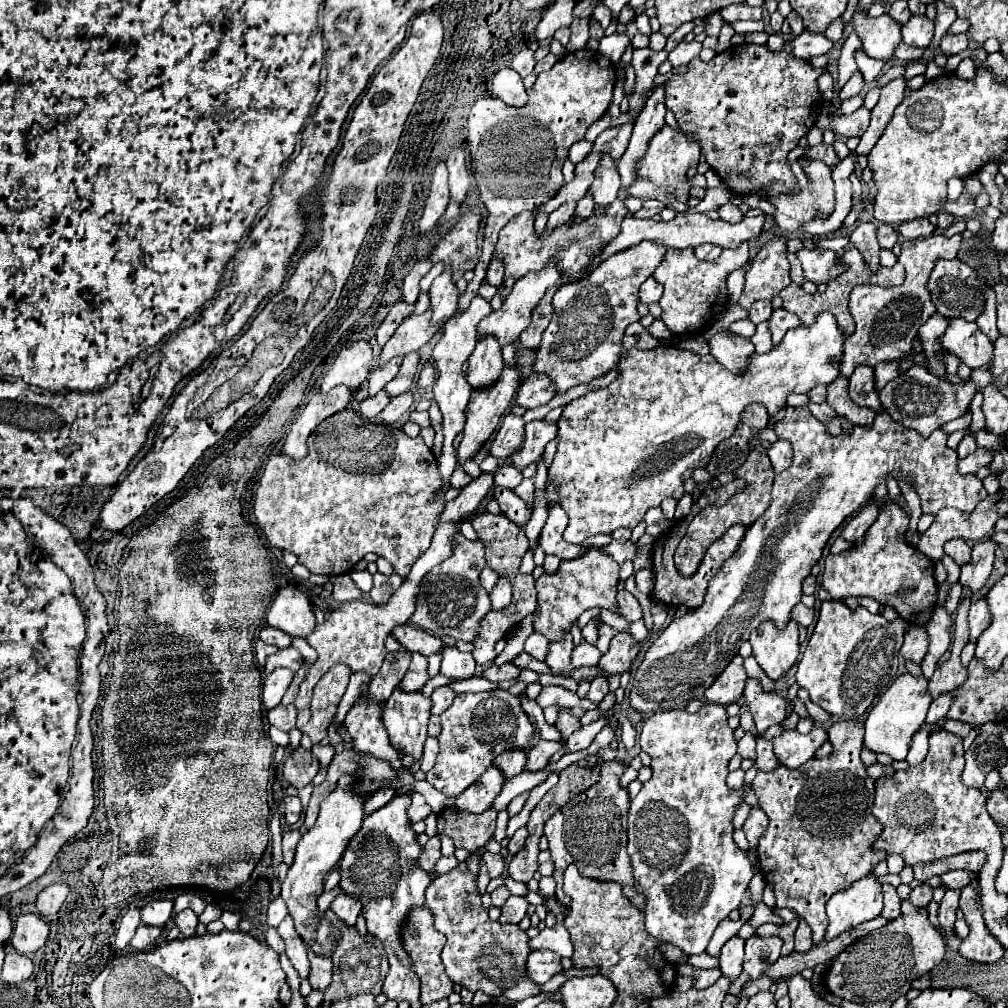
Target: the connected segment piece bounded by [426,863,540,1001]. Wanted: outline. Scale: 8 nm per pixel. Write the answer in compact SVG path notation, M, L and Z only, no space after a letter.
M460 863L458 867L454 867L452 871L448 871L444 875L438 875L436 879L432 879L432 883L428 885L428 891L426 891L426 907L432 911L434 929L444 933L446 939L448 939L444 949L442 949L442 963L444 963L446 975L454 983L458 983L462 987L468 987L470 991L484 991L490 997L504 995L512 1001L522 1001L530 995L540 993L538 985L532 983L524 975L524 959L528 957L528 951L530 951L526 933L520 931L518 925L502 925L498 921L490 921L488 911L480 903L476 877L466 869L464 863Z

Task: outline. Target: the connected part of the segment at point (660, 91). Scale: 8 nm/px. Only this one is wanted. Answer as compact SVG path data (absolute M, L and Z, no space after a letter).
M666 83L658 85L652 91L650 99L646 101L644 111L636 117L628 149L620 159L620 177L622 177L624 187L638 179L636 171L632 171L632 163L636 157L644 155L644 151L648 147L648 139L652 139L652 135L664 125L664 113L666 113L664 99L666 99Z

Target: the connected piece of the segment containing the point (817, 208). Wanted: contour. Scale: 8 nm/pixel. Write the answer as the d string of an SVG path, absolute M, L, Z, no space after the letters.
M800 157L798 163L802 165L804 173L808 175L808 185L798 189L796 193L790 193L790 195L776 195L776 197L770 197L768 201L776 207L774 211L774 221L778 225L778 229L782 233L798 233L802 231L802 225L816 219L818 215L832 215L834 213L834 181L830 177L832 169L818 161L818 159L808 159L808 157Z

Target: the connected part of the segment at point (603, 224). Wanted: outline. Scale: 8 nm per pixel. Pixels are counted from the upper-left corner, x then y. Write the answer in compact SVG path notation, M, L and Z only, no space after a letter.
M622 189L616 203L612 203L612 207L608 207L608 211L604 211L604 215L600 215L600 211L594 211L594 215L582 223L566 223L558 229L546 229L544 235L540 235L540 237L534 233L534 227L532 227L534 225L532 211L526 211L524 215L518 215L516 219L512 219L512 223L508 223L500 231L500 239L498 239L498 245L494 251L494 255L500 257L506 265L502 297L508 295L512 283L520 275L526 275L528 271L538 271L540 267L544 267L544 263L550 259L550 255L560 255L560 269L566 275L572 275L570 281L580 279L580 271L588 265L588 259L592 259L592 253L600 251L600 247L604 243L608 243L608 239L612 239L612 235L616 235L616 231L620 231L620 223L622 223L624 215L628 213L622 203L626 197L628 195Z

